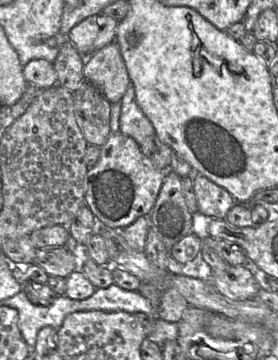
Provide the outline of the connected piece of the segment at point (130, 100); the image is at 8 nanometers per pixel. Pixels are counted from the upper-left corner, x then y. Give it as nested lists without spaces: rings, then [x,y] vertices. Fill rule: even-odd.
[[[131,82],[121,99],[120,132],[133,138],[139,146],[145,138],[156,134],[151,121],[137,103],[135,88]]]

